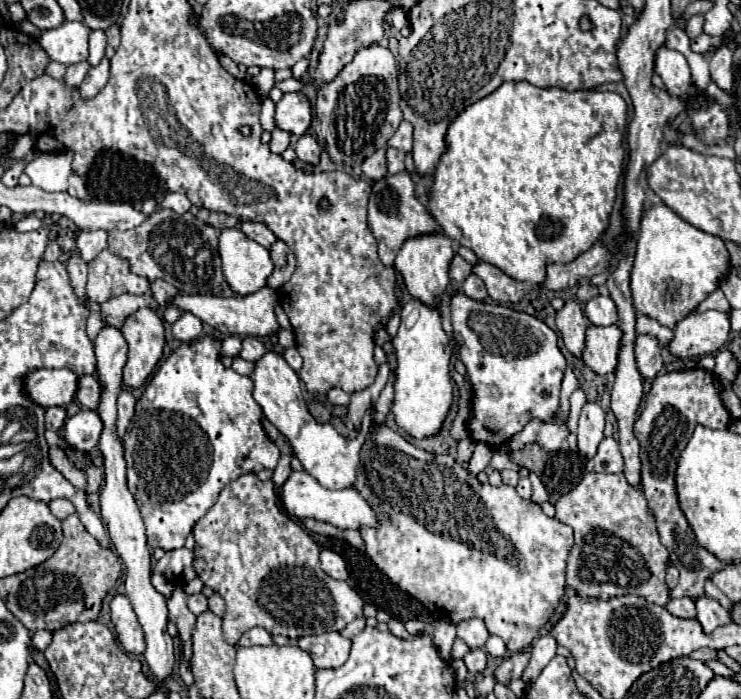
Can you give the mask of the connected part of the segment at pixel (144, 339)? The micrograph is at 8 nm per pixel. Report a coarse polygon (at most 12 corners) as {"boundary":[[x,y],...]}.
{"boundary":[[139,309],[121,331],[129,343],[123,385],[137,389],[163,355],[163,321]]}

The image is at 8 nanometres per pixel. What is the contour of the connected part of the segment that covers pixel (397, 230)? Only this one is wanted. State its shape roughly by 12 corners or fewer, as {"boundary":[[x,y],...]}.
{"boundary":[[407,171],[373,183],[367,223],[383,265],[407,237],[441,229]]}

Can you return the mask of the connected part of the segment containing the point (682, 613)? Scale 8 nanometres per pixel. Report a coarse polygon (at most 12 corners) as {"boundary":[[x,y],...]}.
{"boundary":[[671,599],[667,611],[675,617],[693,619],[695,599]]}

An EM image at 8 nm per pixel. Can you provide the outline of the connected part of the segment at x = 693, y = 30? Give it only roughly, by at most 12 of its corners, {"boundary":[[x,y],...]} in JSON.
{"boundary":[[695,15],[687,21],[685,33],[695,39],[703,33],[703,15]]}

